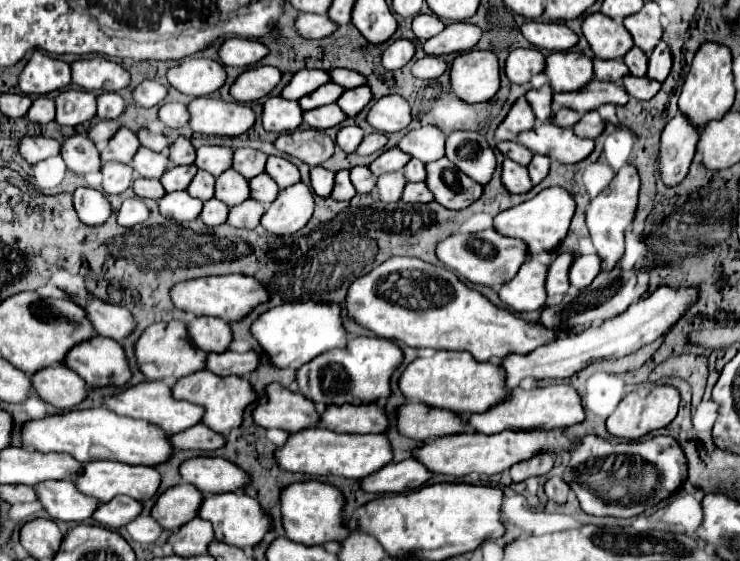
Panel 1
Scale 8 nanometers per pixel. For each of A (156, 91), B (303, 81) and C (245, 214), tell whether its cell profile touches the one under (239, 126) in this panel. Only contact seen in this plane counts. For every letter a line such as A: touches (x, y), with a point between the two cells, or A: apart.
A: apart
B: apart
C: apart

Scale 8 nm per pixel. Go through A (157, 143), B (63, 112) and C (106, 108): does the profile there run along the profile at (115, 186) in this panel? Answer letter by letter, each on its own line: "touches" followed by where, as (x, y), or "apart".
A: apart
B: apart
C: apart

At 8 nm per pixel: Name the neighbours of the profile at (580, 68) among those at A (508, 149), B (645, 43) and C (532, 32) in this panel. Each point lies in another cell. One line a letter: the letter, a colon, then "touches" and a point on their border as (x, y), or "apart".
A: apart
B: apart
C: touches (559, 50)

